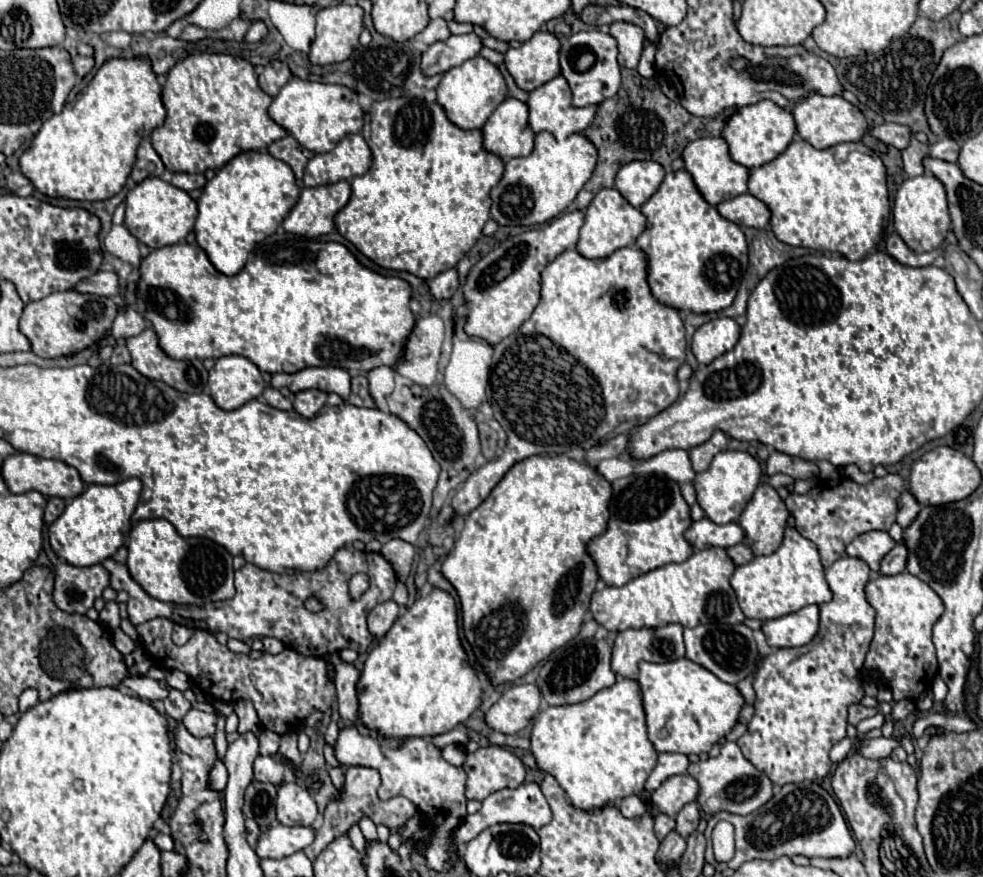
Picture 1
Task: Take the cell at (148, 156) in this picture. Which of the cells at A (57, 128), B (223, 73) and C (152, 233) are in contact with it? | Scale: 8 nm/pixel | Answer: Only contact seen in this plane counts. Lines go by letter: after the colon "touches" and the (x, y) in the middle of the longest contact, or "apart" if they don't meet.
A: touches (135, 157)
B: touches (157, 153)
C: touches (149, 177)

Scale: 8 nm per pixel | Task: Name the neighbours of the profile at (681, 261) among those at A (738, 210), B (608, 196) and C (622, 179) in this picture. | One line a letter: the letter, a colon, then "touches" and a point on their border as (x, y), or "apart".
A: touches (727, 219)
B: touches (644, 228)
C: touches (654, 192)

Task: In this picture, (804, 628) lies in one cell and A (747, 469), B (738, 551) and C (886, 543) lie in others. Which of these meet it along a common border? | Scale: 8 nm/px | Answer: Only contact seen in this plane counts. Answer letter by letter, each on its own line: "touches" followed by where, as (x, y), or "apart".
A: apart
B: apart
C: apart

